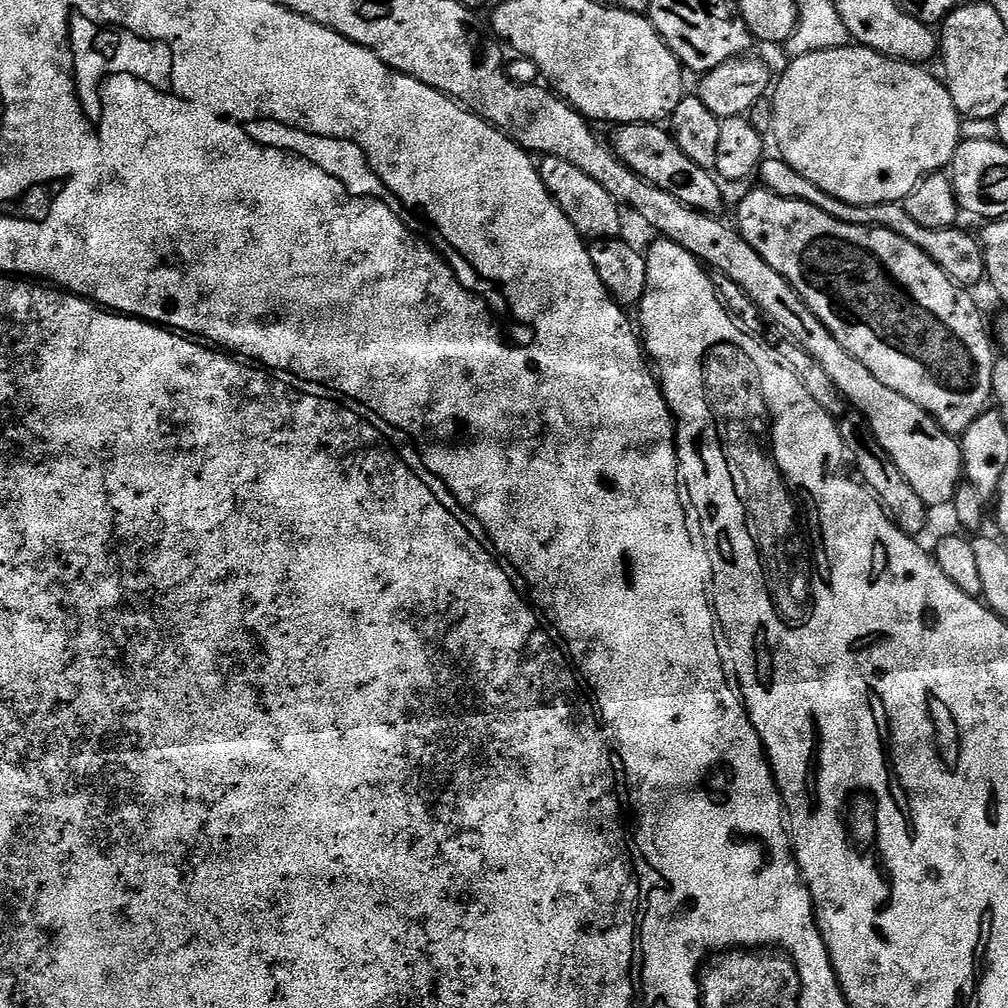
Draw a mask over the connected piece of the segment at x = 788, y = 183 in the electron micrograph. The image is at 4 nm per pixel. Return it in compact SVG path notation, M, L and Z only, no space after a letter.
M765 158L761 160L758 169L759 183L770 189L774 194L778 194L782 198L801 200L807 204L812 204L818 210L838 218L838 222L846 222L863 228L885 228L890 230L894 234L914 242L914 246L918 246L918 250L925 252L955 284L969 286L986 276L984 250L980 247L979 239L973 233L971 236L970 233L963 232L960 226L951 226L944 229L930 229L922 226L921 223L914 222L903 203L854 206L850 202L842 202L838 198L834 198L834 194L826 194L826 190L818 190L818 186L814 186L814 182L802 178L802 174L798 174L798 170L794 170L794 166L790 166L782 158L775 159Z

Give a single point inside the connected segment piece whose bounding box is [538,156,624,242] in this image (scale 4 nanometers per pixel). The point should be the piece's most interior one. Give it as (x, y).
(596, 215)

